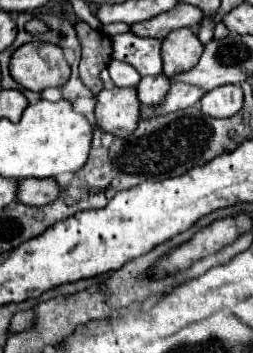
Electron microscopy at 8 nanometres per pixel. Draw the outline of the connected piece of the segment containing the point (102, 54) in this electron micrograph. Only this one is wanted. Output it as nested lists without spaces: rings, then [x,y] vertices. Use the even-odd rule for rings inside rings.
[[[77,20],[75,30],[82,46],[82,60],[80,60],[80,78],[96,96],[104,84],[100,80],[100,72],[108,66],[112,56],[112,42],[102,32],[90,30],[90,26],[82,20]]]

